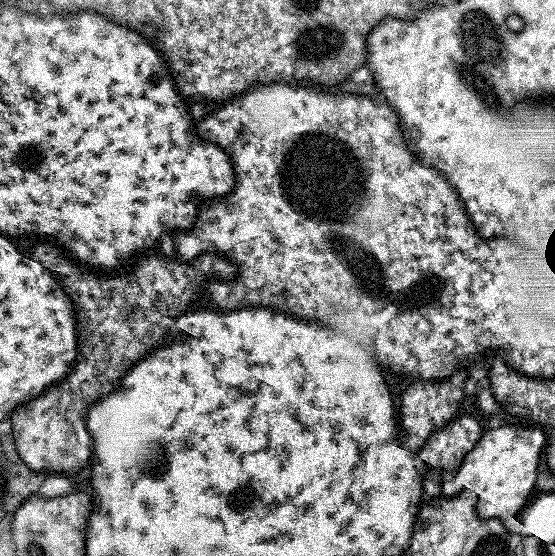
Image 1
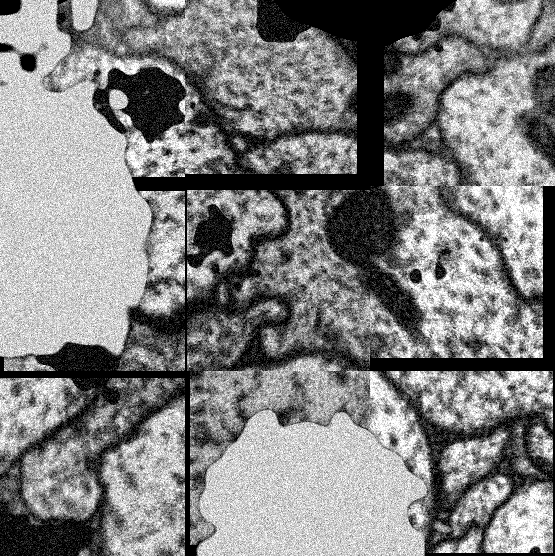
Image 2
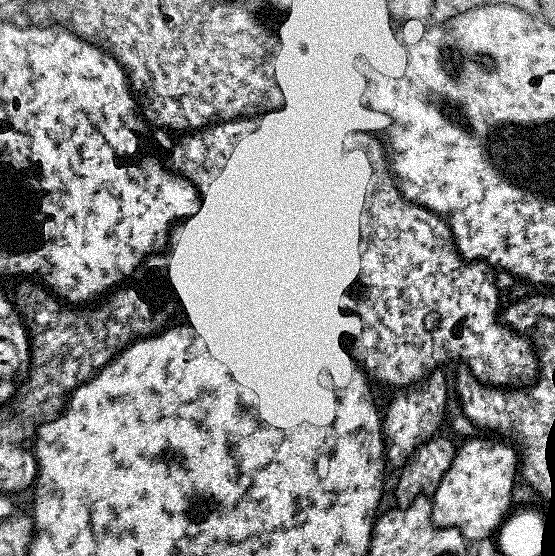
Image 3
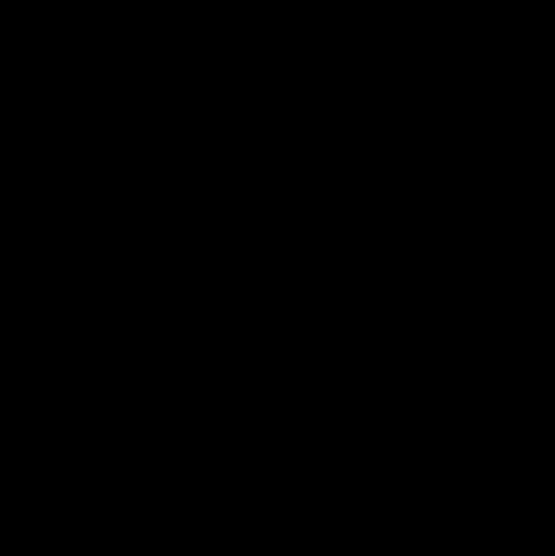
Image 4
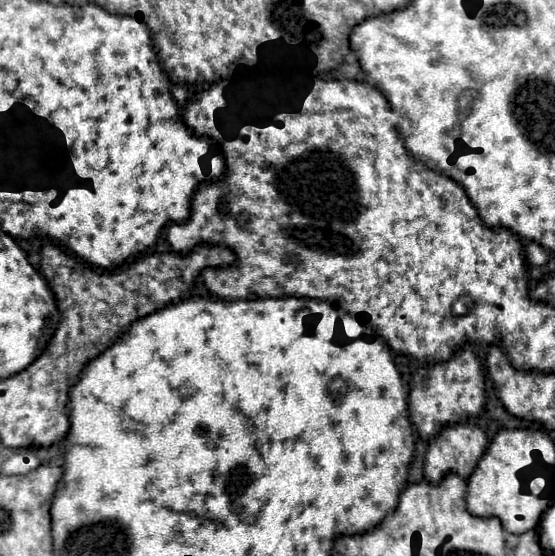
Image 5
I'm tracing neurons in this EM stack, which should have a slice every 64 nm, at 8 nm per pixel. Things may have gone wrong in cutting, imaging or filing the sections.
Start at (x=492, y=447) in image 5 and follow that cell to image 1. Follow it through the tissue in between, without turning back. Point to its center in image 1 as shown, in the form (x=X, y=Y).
(x=499, y=476)

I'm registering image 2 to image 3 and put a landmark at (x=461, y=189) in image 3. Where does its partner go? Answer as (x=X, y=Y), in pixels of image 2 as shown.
(x=510, y=204)

